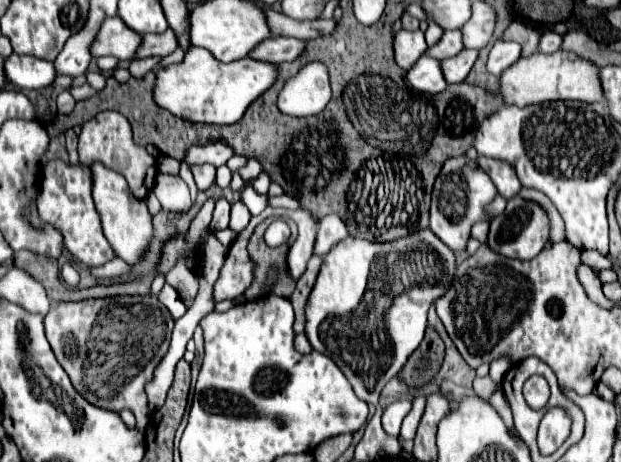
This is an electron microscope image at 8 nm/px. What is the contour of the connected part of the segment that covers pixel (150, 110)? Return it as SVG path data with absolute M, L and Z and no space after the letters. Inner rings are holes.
M150 71L148 75L144 75L142 79L130 79L124 87L116 87L116 81L114 77L108 77L112 81L112 85L106 83L104 91L98 91L94 97L90 99L84 99L84 101L78 101L72 115L56 115L54 121L48 125L48 131L50 135L54 133L62 133L64 129L70 129L74 125L82 125L86 121L90 121L96 113L100 113L102 109L116 109L118 105L118 111L130 121L132 125L132 133L134 133L134 141L142 147L146 147L146 143L152 143L154 147L158 147L164 155L168 157L174 157L174 159L180 159L182 157L182 151L186 151L186 147L192 143L188 139L188 129L192 127L192 123L180 119L180 117L172 117L168 111L160 109L154 101L152 101L152 95L150 95L150 89L154 85L154 71ZM128 89L128 93L126 93Z

